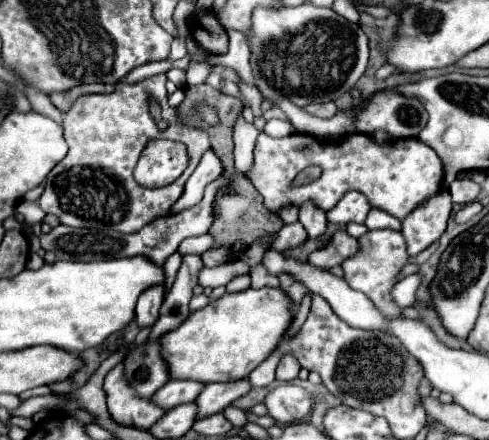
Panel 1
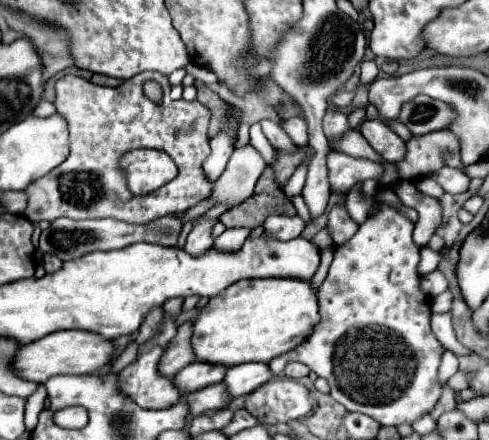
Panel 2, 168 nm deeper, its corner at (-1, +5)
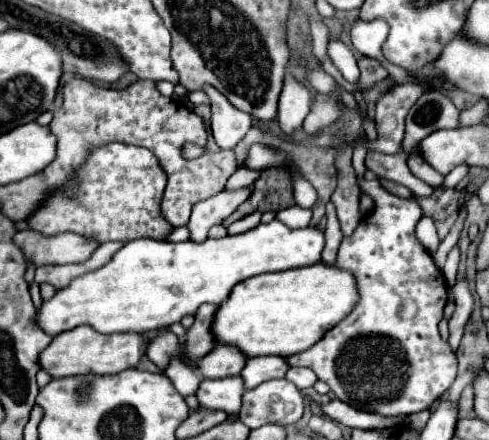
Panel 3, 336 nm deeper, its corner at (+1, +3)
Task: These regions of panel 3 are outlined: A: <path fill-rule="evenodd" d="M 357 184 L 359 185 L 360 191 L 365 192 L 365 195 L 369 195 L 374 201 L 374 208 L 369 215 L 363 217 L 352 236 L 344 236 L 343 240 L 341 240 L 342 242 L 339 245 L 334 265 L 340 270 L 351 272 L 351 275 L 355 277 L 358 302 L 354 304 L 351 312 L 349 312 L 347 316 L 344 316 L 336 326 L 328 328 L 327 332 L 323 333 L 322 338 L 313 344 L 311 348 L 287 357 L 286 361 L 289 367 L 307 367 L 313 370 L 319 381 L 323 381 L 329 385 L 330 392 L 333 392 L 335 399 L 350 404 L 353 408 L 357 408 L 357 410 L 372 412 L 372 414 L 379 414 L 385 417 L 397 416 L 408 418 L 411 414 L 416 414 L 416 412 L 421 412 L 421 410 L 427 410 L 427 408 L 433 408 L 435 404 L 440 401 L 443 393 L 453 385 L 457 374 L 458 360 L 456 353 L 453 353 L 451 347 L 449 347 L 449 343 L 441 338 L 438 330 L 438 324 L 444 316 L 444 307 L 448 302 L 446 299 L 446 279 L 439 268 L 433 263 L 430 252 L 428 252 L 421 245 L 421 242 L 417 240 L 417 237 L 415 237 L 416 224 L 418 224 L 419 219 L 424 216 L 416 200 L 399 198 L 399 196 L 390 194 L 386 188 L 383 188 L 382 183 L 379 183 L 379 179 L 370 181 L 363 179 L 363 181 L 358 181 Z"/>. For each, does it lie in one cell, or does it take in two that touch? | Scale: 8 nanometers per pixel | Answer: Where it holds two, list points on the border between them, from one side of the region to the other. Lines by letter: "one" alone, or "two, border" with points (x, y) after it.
A: one

